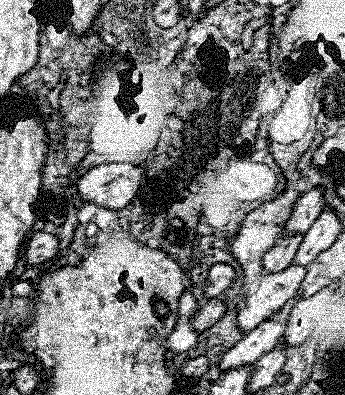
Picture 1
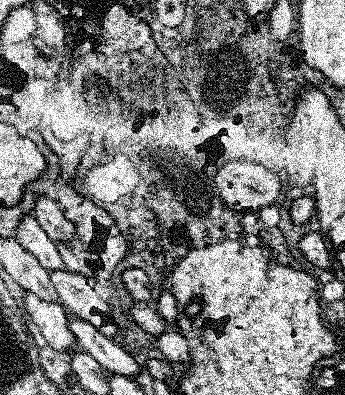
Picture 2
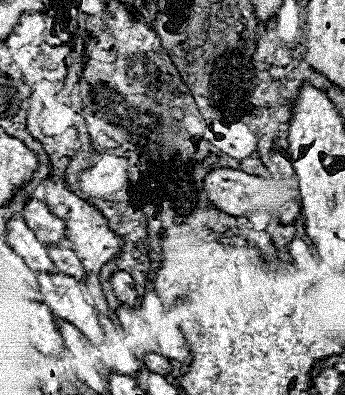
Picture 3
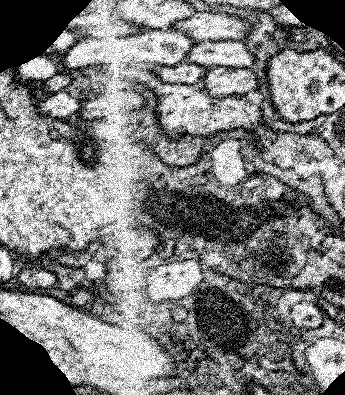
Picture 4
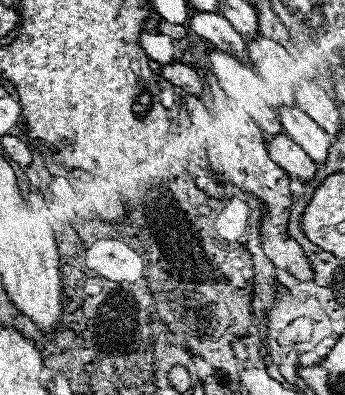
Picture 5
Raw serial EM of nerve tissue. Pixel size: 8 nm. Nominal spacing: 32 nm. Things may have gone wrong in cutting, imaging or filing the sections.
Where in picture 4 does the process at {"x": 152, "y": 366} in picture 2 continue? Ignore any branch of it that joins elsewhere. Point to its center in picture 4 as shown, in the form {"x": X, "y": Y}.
{"x": 58, "y": 81}

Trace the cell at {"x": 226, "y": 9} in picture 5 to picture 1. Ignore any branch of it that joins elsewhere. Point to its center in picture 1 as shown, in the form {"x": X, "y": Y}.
{"x": 265, "y": 369}

